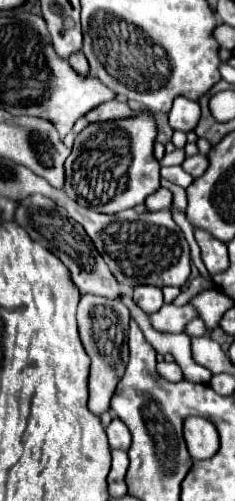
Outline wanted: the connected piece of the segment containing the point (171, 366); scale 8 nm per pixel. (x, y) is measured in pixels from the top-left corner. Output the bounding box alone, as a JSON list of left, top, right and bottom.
[157,360,183,382]

